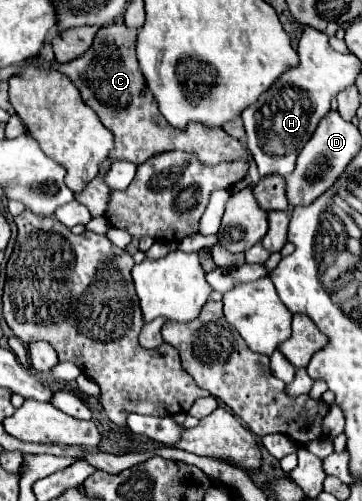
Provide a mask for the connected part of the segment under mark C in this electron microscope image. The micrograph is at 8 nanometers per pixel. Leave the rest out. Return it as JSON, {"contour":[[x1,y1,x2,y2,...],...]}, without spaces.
{"contour":[[114,22,98,28,94,42,86,54,78,56,72,62,66,64,52,64,52,62,36,62,40,68,56,68,60,74,66,74,74,86,78,88,82,100,98,114,100,122,114,134,114,150,108,154,108,160,102,162,98,176,88,184,88,190,80,192,76,200,84,204,92,216,104,216,106,206,110,202,110,188,104,182,106,172,110,170,110,164,114,160,126,160,132,164,142,164,154,154,168,152,168,150,184,150,196,154,204,164,220,164,220,162,232,162,236,158,248,160,246,148,228,136,222,128,202,126,202,124,190,124,186,130,178,130,170,126,154,102,154,96,150,94,146,86,146,78,138,66,136,58,136,38,138,30,124,26,124,22]]}

